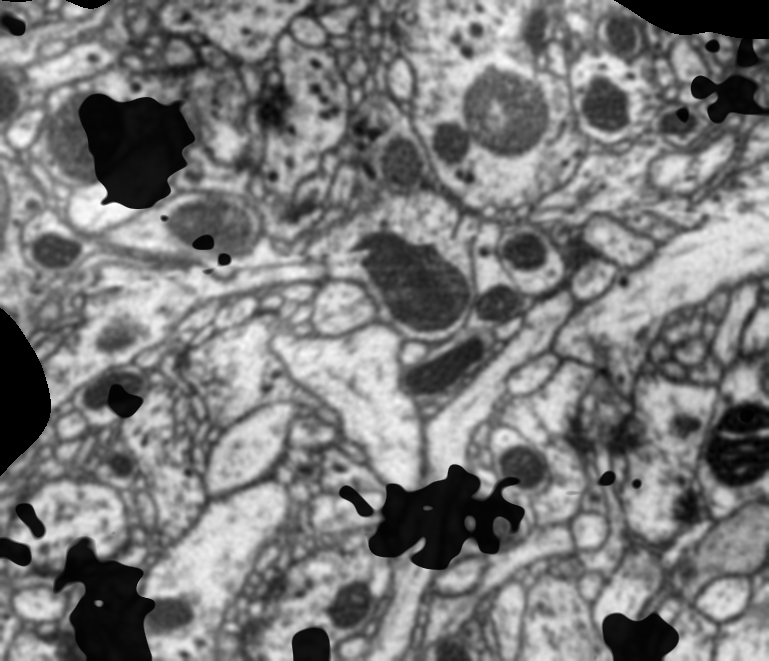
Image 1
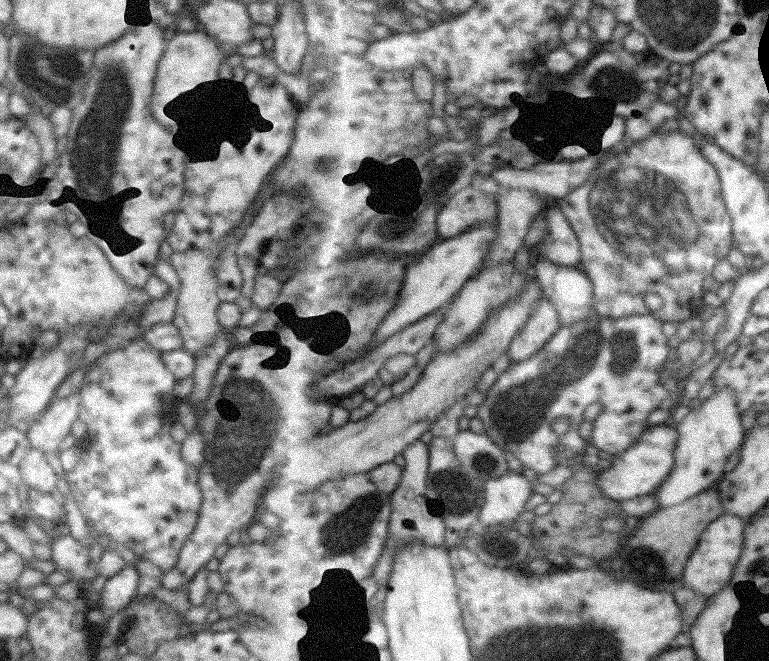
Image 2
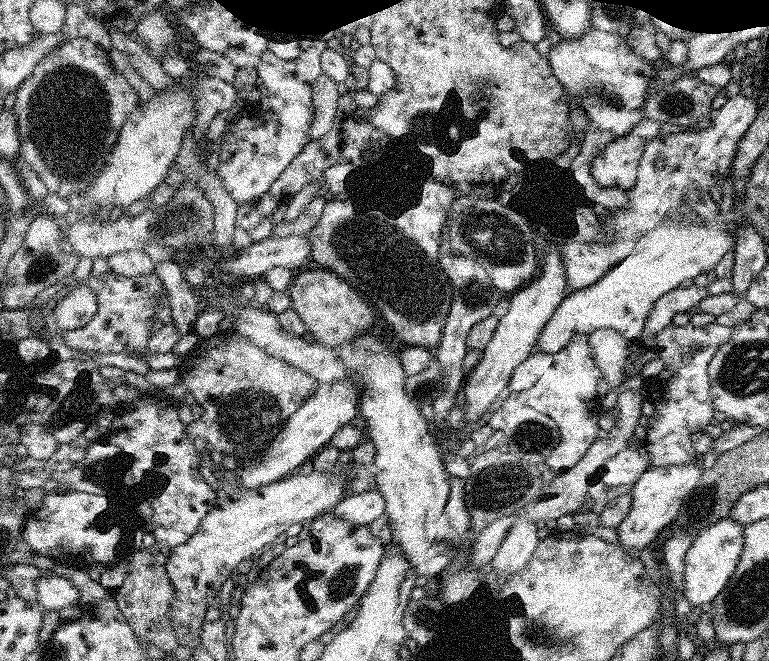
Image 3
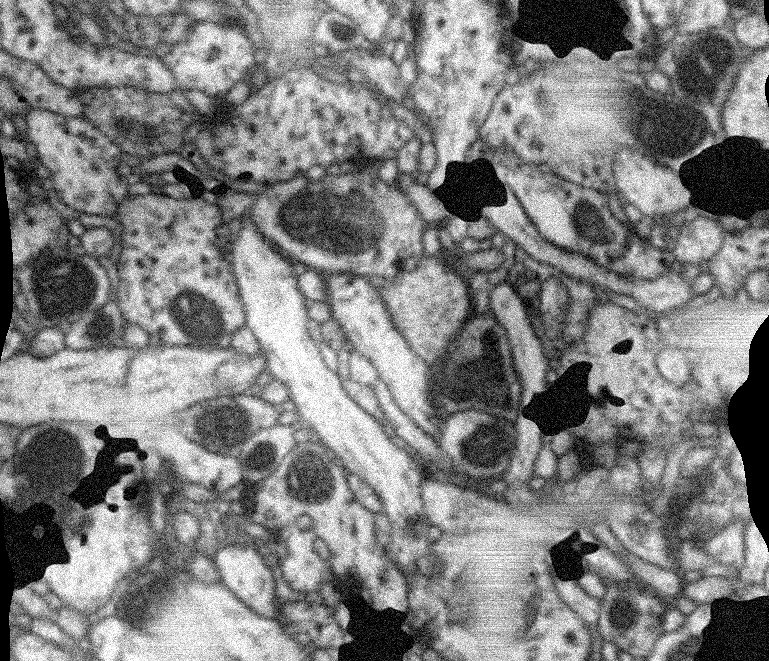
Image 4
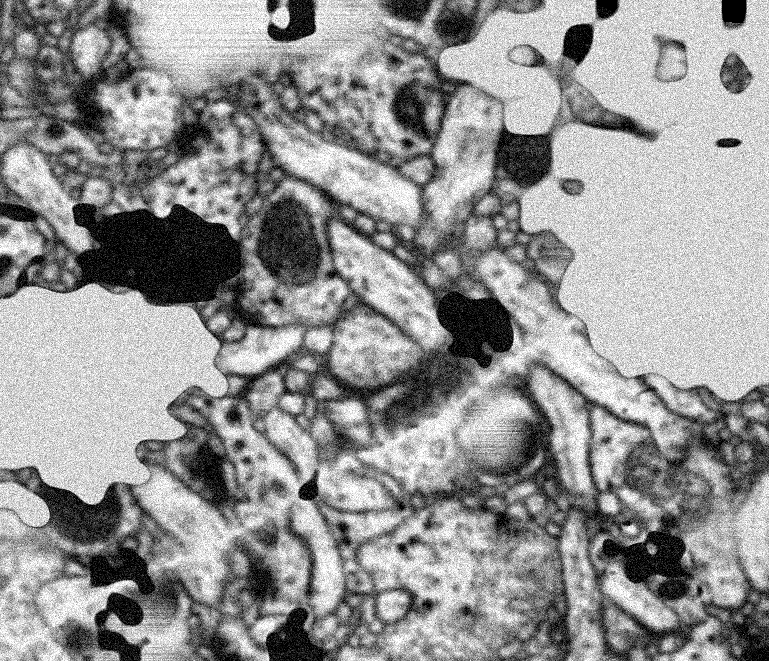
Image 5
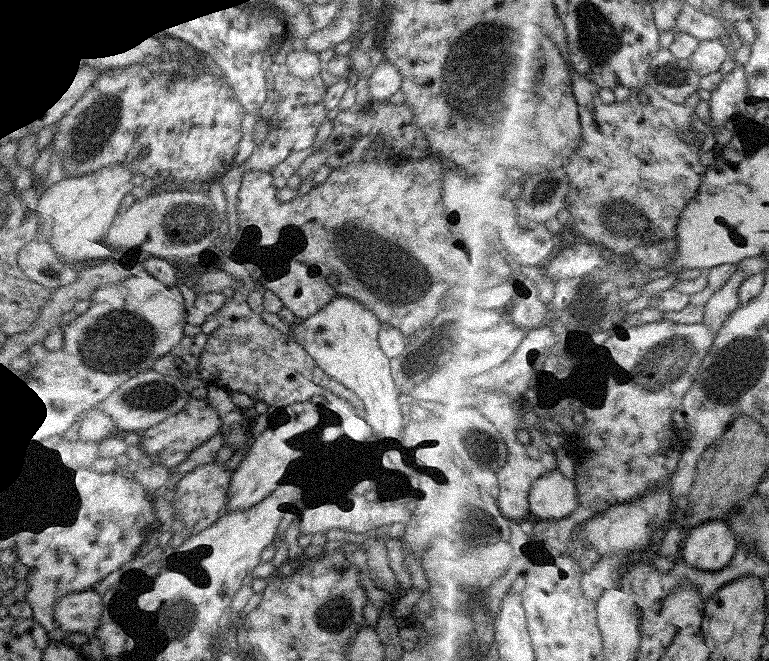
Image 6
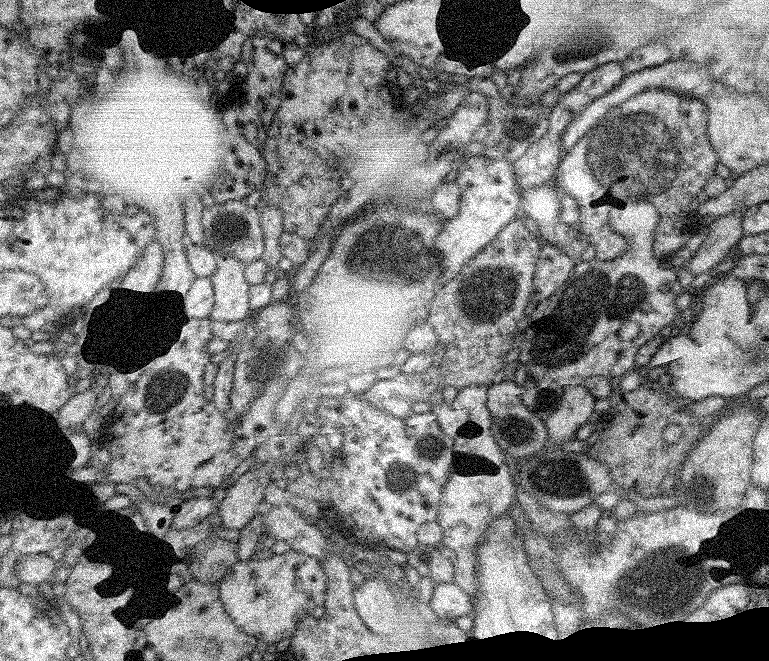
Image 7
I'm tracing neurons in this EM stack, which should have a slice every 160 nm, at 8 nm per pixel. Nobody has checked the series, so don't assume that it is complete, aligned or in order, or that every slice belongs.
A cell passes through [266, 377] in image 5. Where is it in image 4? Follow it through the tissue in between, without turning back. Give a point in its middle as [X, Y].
[434, 213]

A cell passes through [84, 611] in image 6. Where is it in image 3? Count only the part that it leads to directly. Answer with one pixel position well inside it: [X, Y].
[57, 590]

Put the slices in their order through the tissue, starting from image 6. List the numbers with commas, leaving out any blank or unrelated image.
6, 1, 3, 5, 4, 2, 7

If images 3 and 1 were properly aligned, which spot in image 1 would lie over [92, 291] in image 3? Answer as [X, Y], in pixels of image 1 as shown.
[98, 274]

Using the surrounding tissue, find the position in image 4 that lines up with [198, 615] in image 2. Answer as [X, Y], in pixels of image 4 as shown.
[148, 171]

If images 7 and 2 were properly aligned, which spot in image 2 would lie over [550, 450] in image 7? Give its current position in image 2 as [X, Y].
[485, 512]

